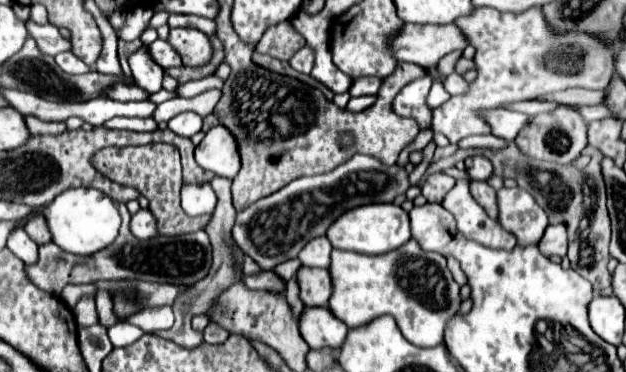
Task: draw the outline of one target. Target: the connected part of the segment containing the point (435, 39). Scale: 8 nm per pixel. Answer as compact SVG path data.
M404 24L398 36L388 42L392 56L398 62L414 62L422 68L438 64L438 60L454 50L464 50L466 38L454 24L428 26L428 24Z

